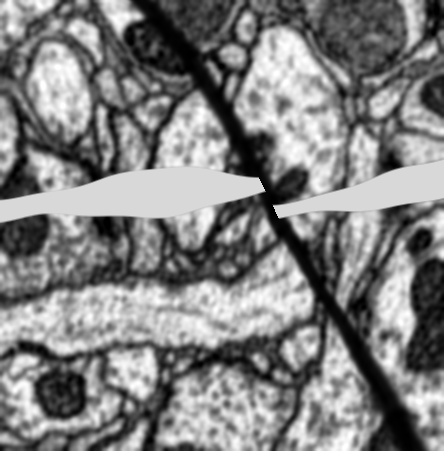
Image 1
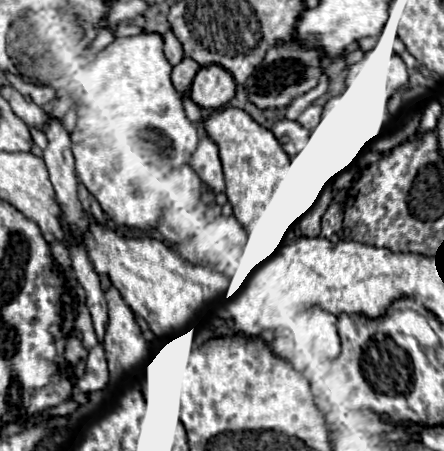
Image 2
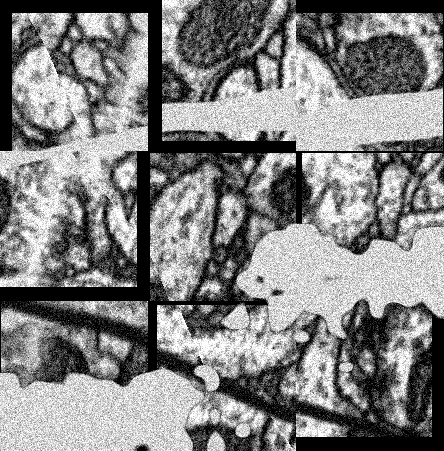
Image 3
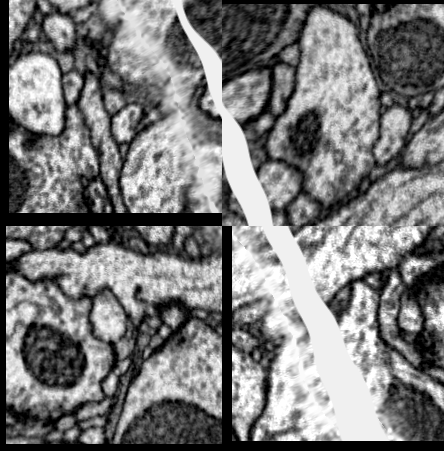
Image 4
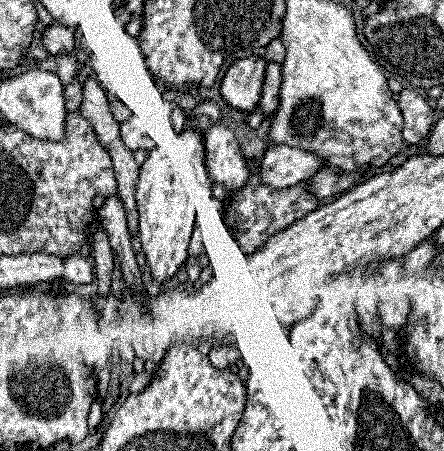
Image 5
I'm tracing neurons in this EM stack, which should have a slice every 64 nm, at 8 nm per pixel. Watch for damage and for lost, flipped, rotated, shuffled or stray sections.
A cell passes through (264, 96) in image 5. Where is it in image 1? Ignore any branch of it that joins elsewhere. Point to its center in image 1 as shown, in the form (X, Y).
(229, 54)

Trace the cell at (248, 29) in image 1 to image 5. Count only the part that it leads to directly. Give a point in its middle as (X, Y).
(274, 52)

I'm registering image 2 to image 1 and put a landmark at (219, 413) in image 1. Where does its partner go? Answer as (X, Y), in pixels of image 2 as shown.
(238, 394)

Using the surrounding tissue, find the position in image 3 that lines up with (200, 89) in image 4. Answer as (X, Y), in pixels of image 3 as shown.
(214, 94)

